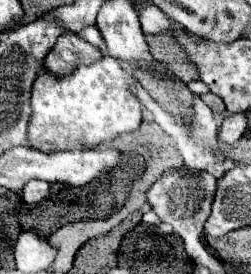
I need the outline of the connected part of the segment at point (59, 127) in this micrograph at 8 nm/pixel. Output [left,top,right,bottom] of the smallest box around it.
[30,56,142,152]

